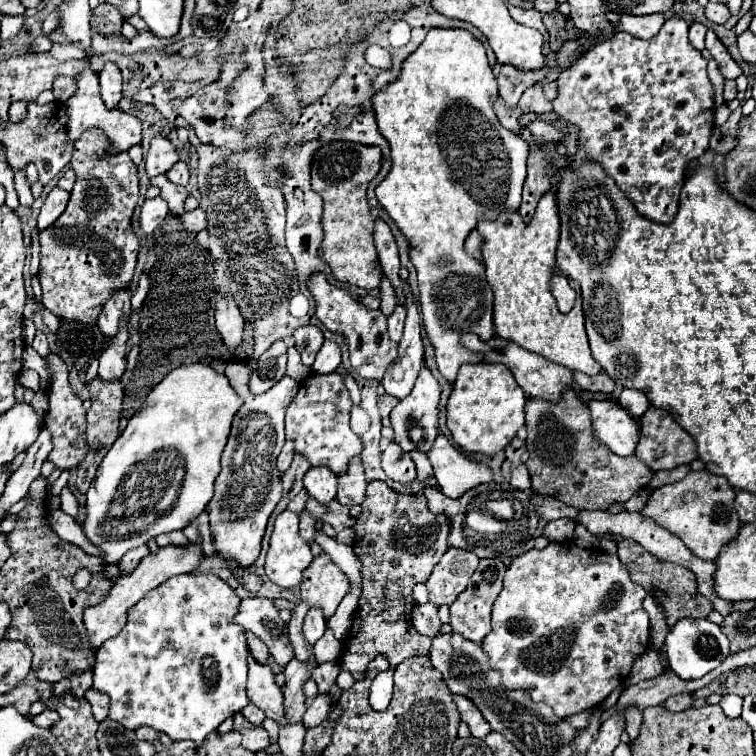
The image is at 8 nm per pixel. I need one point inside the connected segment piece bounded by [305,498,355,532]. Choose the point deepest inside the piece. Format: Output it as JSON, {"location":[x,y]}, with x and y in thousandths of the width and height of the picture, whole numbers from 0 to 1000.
{"location":[440,681]}

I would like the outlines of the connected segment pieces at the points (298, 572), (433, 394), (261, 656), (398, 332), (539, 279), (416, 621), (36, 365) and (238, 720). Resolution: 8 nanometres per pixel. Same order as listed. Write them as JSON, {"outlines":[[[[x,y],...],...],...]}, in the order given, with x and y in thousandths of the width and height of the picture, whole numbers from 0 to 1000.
{"outlines":[[[[374,675],[356,717],[351,741],[351,759],[372,778],[388,778],[401,770],[401,754],[411,746],[414,733],[409,720],[396,709],[396,683]]],[[[560,487],[552,505],[549,505],[549,516],[544,519],[544,524],[533,526],[517,545],[517,563],[522,569],[522,585],[530,590],[533,598],[544,598],[544,595],[554,595],[560,601],[565,601],[575,585],[575,579],[581,577],[581,526],[583,526],[583,511],[581,505],[573,500],[573,495]]],[[[327,836],[327,852],[329,852],[329,862],[332,868],[345,876],[345,878],[356,878],[356,860],[351,854],[351,849],[345,844],[340,844],[337,839]]],[[[525,402],[522,413],[520,413],[520,415],[517,415],[517,421],[512,423],[512,429],[515,429],[515,444],[517,444],[517,450],[520,450],[520,452],[528,452],[528,450],[530,450],[530,444],[533,444],[536,418],[538,418],[538,413],[536,413],[536,405]]],[[[734,246],[713,265],[702,296],[694,296],[684,280],[668,280],[655,294],[634,294],[631,304],[642,317],[639,341],[644,373],[655,389],[652,426],[657,444],[755,489],[766,489],[779,497],[792,495],[795,484],[784,476],[774,442],[766,377],[753,369],[754,378],[762,385],[761,405],[753,415],[742,415],[737,410],[734,392],[729,389],[729,368],[731,364],[743,364],[735,354],[739,283],[734,278]]],[[[573,796],[549,802],[546,812],[544,812],[544,823],[546,828],[554,833],[554,839],[575,844],[575,839],[583,839],[583,820],[581,820],[581,804]]],[[[36,458],[33,466],[30,466],[30,484],[33,484],[33,487],[41,487],[41,489],[46,489],[46,492],[52,495],[52,500],[54,500],[54,513],[57,513],[57,516],[65,511],[67,495],[65,495],[65,489],[62,489],[62,479],[60,479],[60,474],[54,474],[41,458]]],[[[311,944],[311,966],[316,966],[319,968],[319,974],[321,974],[321,987],[324,989],[329,989],[332,992],[332,984],[329,984],[329,979],[332,976],[337,976],[340,971],[343,971],[343,976],[345,979],[356,979],[356,971],[351,968],[351,963],[348,960],[335,960],[332,955],[327,955],[319,944]]]]}

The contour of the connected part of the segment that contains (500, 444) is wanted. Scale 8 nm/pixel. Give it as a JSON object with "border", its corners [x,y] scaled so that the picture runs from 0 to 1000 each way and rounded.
{"border":[[[612,481],[607,487],[607,495],[599,505],[599,519],[591,532],[591,566],[599,574],[599,582],[610,590],[610,595],[620,601],[644,601],[652,603],[660,595],[665,595],[684,574],[684,569],[694,561],[694,521],[681,505],[676,489],[665,481]]]}

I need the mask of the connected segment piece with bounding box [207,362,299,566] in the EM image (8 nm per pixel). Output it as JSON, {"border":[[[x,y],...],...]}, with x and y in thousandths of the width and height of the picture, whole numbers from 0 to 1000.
{"border":[[[320,479],[303,480],[298,488],[306,511],[324,529],[324,534],[321,542],[316,542],[316,548],[311,550],[306,577],[292,606],[295,619],[284,635],[284,656],[274,667],[287,733],[311,738],[316,749],[337,746],[345,730],[345,714],[353,698],[353,688],[372,661],[372,635],[364,608],[377,587],[377,542],[396,519],[396,505],[377,497],[356,519],[337,524],[329,519],[331,493],[332,489]]]}

